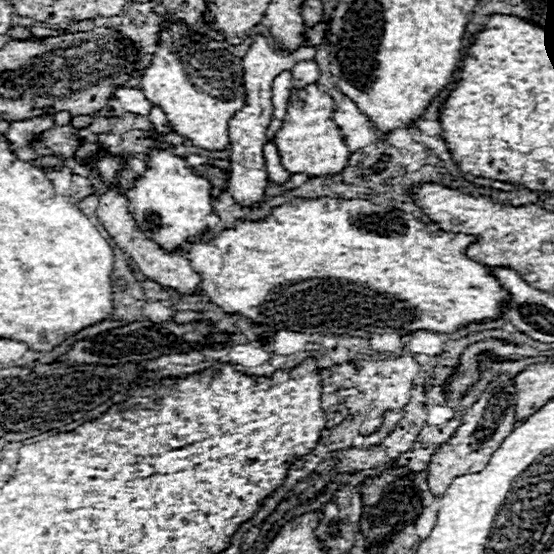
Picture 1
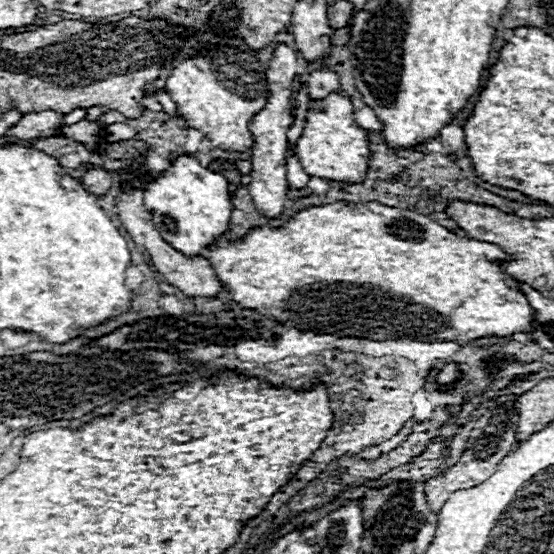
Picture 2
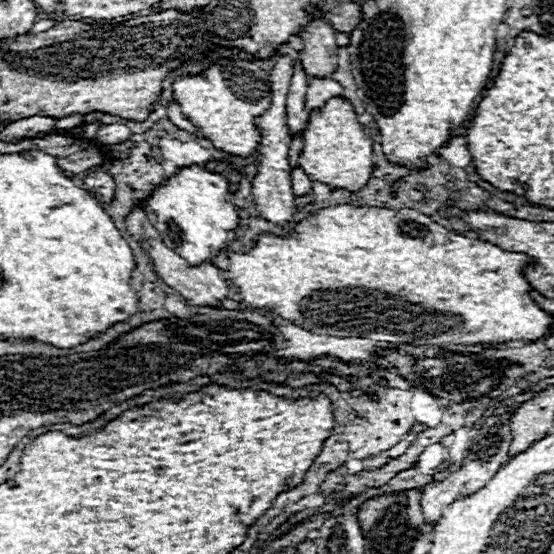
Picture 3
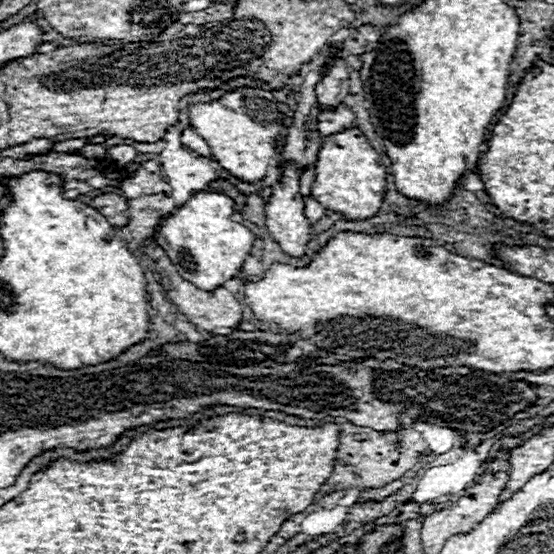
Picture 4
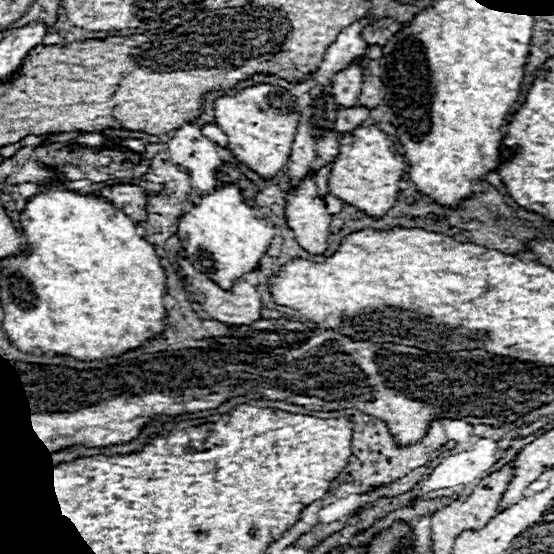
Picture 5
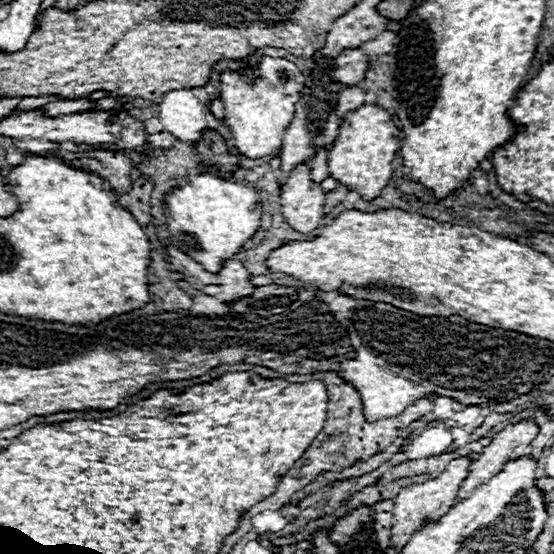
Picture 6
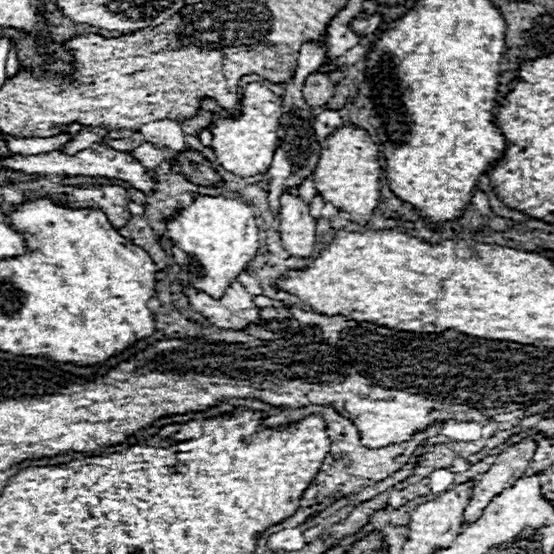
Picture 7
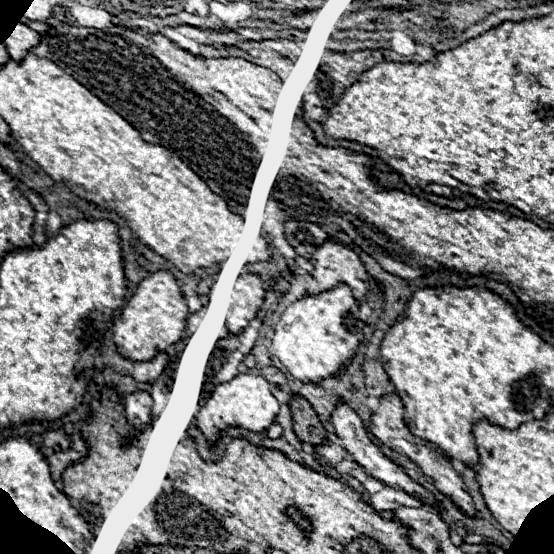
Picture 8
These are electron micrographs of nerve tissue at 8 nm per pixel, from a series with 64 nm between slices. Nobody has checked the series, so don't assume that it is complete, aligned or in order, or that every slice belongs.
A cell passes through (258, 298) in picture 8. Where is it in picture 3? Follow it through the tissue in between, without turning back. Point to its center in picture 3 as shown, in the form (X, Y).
(272, 188)

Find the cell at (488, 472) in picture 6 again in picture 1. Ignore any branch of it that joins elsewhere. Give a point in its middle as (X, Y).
(537, 384)

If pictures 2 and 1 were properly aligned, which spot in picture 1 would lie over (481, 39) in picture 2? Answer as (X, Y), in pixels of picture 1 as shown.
(459, 32)

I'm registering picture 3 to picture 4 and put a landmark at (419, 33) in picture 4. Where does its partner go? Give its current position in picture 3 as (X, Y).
(408, 10)

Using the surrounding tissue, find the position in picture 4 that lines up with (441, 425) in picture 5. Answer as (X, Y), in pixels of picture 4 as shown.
(428, 436)

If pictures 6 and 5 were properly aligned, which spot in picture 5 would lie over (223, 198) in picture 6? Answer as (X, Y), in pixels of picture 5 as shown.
(241, 221)

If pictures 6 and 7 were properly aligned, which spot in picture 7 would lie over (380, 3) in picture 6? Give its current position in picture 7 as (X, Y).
(345, 19)

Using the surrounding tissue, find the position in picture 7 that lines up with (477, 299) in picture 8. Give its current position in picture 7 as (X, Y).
(100, 359)

